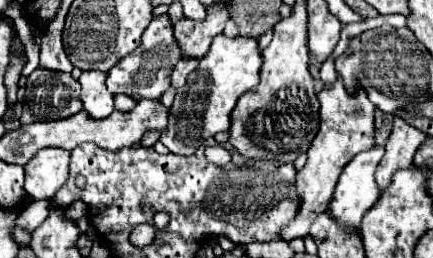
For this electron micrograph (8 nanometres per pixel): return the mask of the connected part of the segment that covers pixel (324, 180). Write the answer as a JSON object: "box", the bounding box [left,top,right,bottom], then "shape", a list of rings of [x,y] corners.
{"box":[283,78,375,240],"shape":[[[337,78],[333,84],[325,84],[321,92],[317,94],[321,110],[319,110],[319,132],[315,140],[311,142],[307,150],[307,164],[299,172],[299,198],[303,200],[303,208],[299,208],[299,216],[283,230],[283,240],[303,238],[309,234],[309,226],[317,218],[319,212],[325,212],[335,184],[339,180],[339,174],[343,166],[351,160],[351,156],[371,148],[375,144],[373,140],[373,112],[375,104],[367,98],[367,92],[363,88],[357,88],[353,94],[349,94],[343,86],[343,82]]]}

